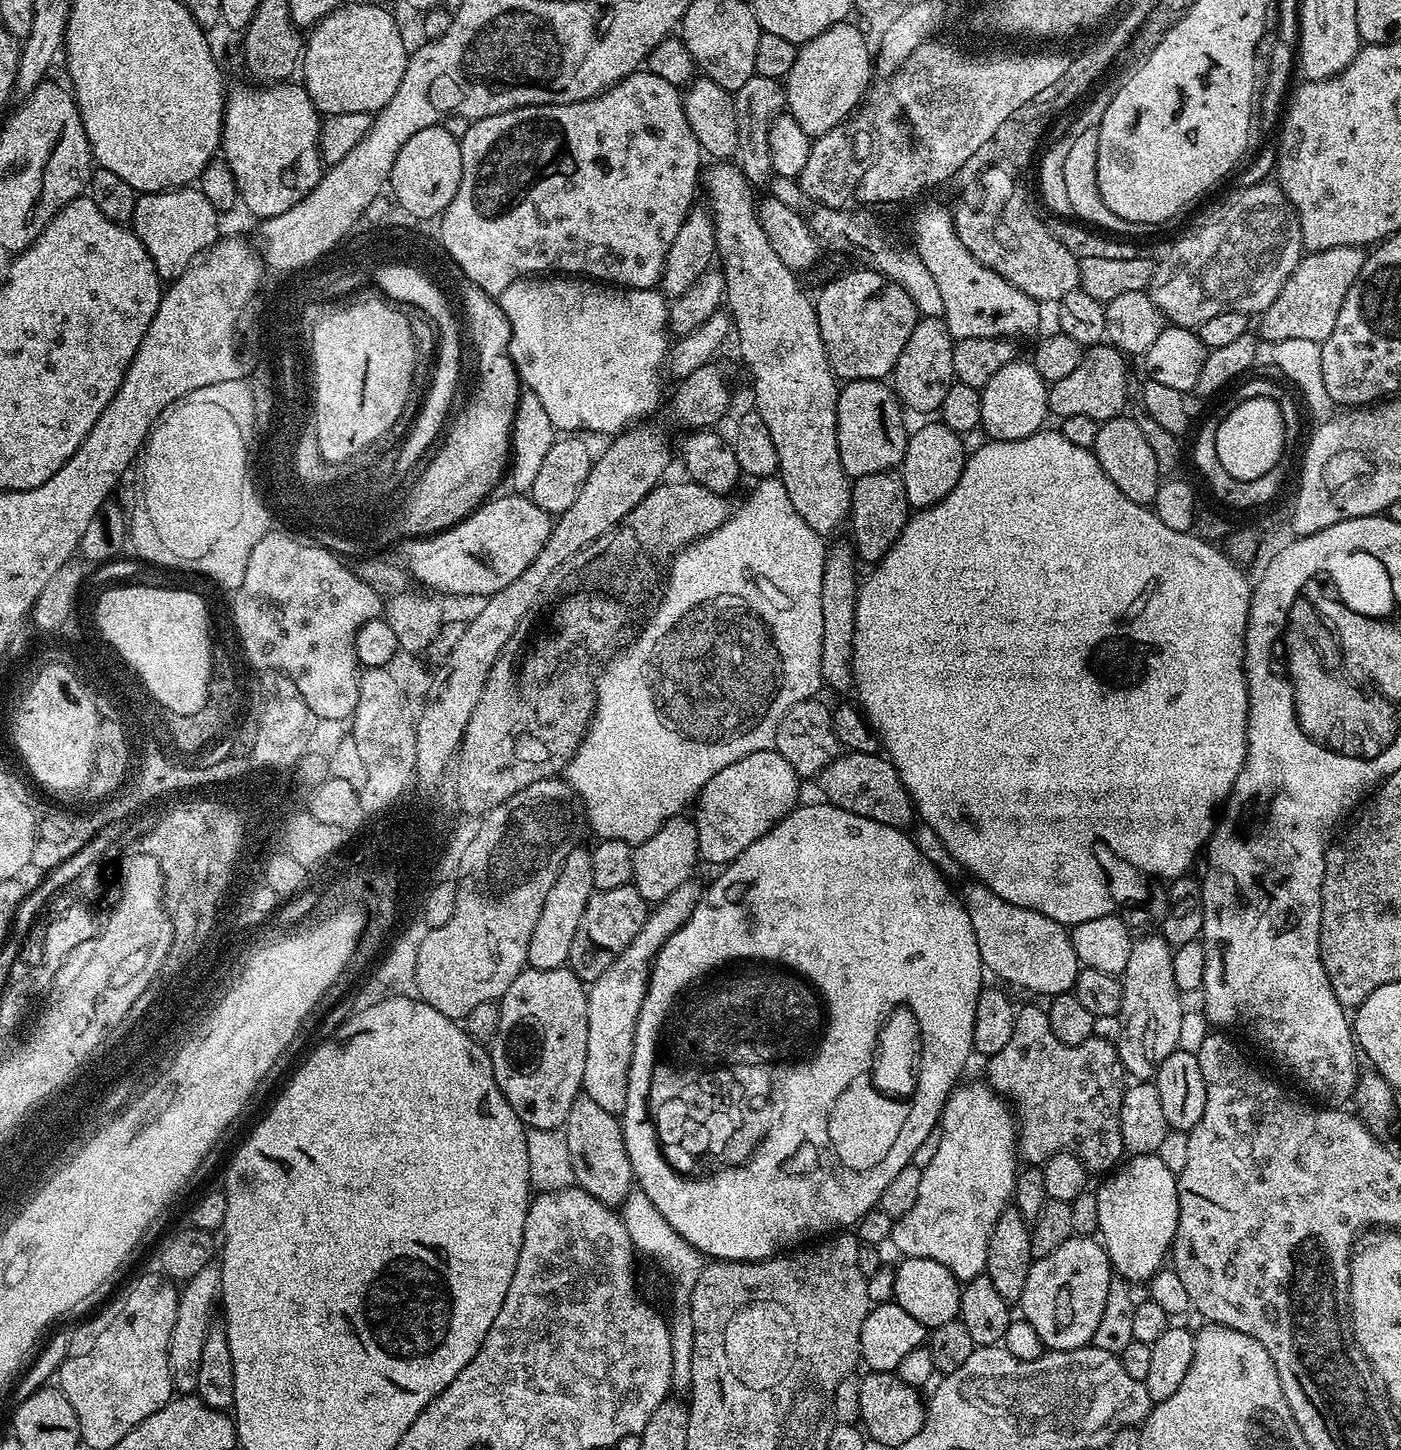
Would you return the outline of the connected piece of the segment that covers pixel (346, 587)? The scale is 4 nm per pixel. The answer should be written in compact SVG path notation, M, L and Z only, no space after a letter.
M269 530L258 542L258 546L254 546L254 550L250 550L250 562L246 562L246 574L242 578L242 586L232 593L230 603L231 618L238 625L239 632L244 635L244 643L247 645L248 654L252 657L252 660L256 664L267 665L272 670L281 667L285 671L291 672L292 676L295 676L299 689L303 689L302 698L306 702L306 706L310 710L314 710L314 714L321 721L347 721L354 712L355 706L358 705L361 673L358 671L358 661L356 658L356 632L366 622L377 619L382 612L382 597L373 588L366 586L366 582L359 580L355 571L349 565L347 568L340 560L343 559L327 547L321 546L319 548L316 544L303 544L302 541L295 540L294 537L287 536L284 532Z

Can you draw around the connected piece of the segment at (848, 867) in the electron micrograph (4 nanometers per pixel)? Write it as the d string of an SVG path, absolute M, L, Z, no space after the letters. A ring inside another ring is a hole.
M827 802L819 803L808 804L805 808L800 806L789 812L765 836L758 838L754 846L746 846L743 854L727 865L721 871L724 873L705 892L703 889L702 895L697 899L696 908L692 911L692 917L674 934L670 934L670 938L660 947L660 953L653 960L652 971L648 974L646 998L638 1014L634 1032L634 1054L630 1058L630 1070L628 1071L626 1106L622 1113L624 1141L626 1150L630 1154L632 1175L638 1181L639 1191L644 1192L646 1198L650 1198L650 1202L654 1202L658 1214L662 1214L662 1218L670 1222L673 1230L690 1246L698 1249L701 1256L712 1260L771 1260L772 1257L781 1255L793 1246L800 1246L805 1242L815 1241L825 1234L832 1234L837 1230L848 1230L855 1226L867 1212L879 1205L882 1190L886 1190L886 1186L890 1186L890 1181L907 1164L912 1163L918 1146L927 1140L928 1135L937 1131L940 1116L944 1112L944 1103L952 1095L952 1089L957 1087L961 1079L959 1076L963 1074L968 1059L974 1056L972 1039L974 1038L975 1004L978 1002L982 985L985 983L983 980L984 976L986 977L986 969L978 954L978 938L974 938L974 926L970 922L970 914L964 906L963 899L952 893L953 885L945 880L936 866L920 853L913 837L907 831L891 828L888 824L874 822L870 818L862 818L858 814L850 814ZM883 1028L888 1028L888 1092L896 1096L896 1100L883 1096L876 1089L875 1082L872 1081L872 1059L876 1056L876 1047L880 1044L880 1031Z

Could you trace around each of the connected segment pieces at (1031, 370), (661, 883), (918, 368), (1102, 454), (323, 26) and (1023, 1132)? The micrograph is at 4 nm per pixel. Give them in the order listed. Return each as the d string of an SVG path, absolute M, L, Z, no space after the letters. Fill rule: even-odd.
M1023 358L1011 360L986 386L980 389L982 398L982 418L980 427L991 440L1021 440L1045 427L1044 419L1049 419L1049 385L1039 376L1032 362Z
M677 818L668 820L660 827L658 834L646 838L646 842L635 845L634 874L632 884L649 902L665 900L678 886L689 883L693 879L692 871L698 865L698 834L695 823L691 819Z
M925 316L917 319L914 330L910 330L910 338L906 338L906 346L902 346L902 354L898 354L898 362L890 373L890 387L909 413L939 413L942 398L946 398L946 390L954 383L953 343L943 318Z
M1121 414L1114 420L1101 423L1098 438L1094 438L1092 451L1095 452L1102 470L1106 470L1106 478L1130 498L1135 504L1151 505L1156 499L1162 483L1162 473L1158 462L1154 462L1154 450L1150 450L1150 442L1146 442L1146 434L1135 422L1135 419Z
M345 2L307 33L302 48L302 83L316 111L325 117L359 112L375 114L394 98L394 90L398 90L398 82L406 74L409 55L388 8Z
M1028 1004L1015 1013L1010 1042L998 1053L987 1057L986 1064L986 1082L1010 1101L1018 1117L1018 1152L1023 1159L1024 1156L1028 1159L1029 1165L1043 1165L1045 1160L1059 1152L1074 1154L1092 1174L1107 1173L1121 1163L1125 1150L1120 1111L1126 1071L1120 1063L1117 1045L1111 1039L1093 1038L1075 1046L1058 1042L1054 1030L1050 1030L1047 1011L1036 1004Z

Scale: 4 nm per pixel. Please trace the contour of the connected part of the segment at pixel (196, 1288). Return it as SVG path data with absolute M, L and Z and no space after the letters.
M215 1263L206 1265L194 1278L183 1281L179 1289L178 1310L174 1318L174 1330L170 1330L168 1365L172 1375L172 1387L177 1393L192 1394L196 1391L198 1365L202 1362L202 1342L206 1342L208 1329L213 1327L212 1311L217 1311L220 1298L220 1269Z

